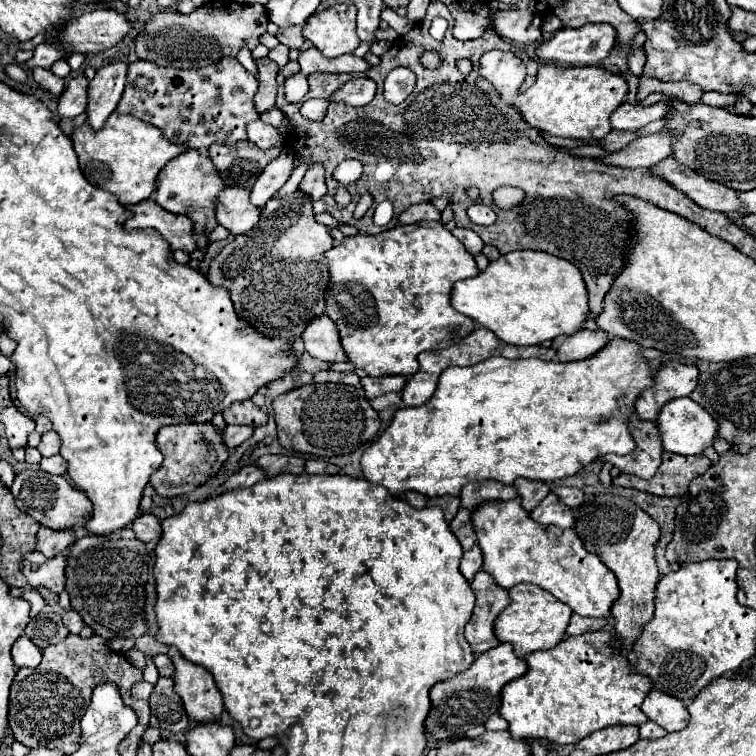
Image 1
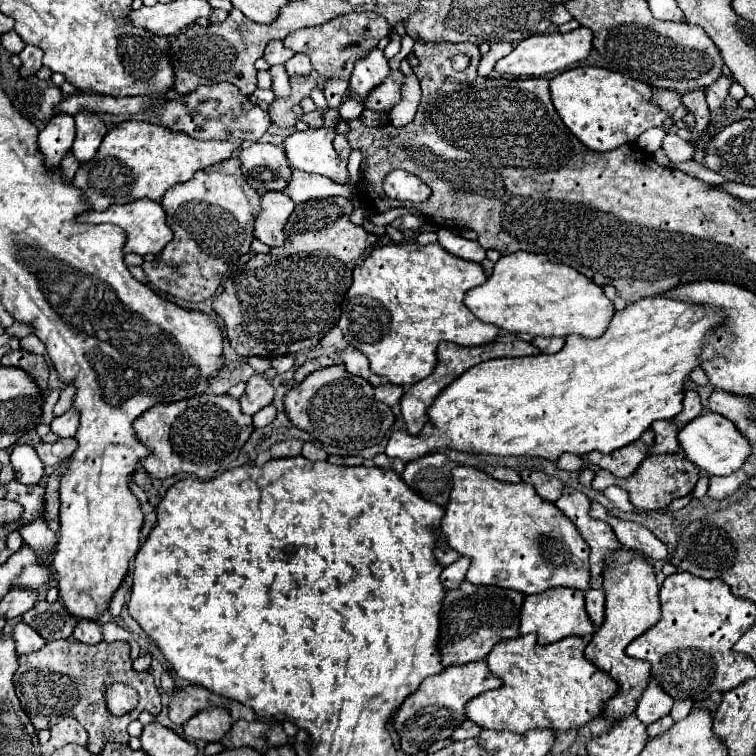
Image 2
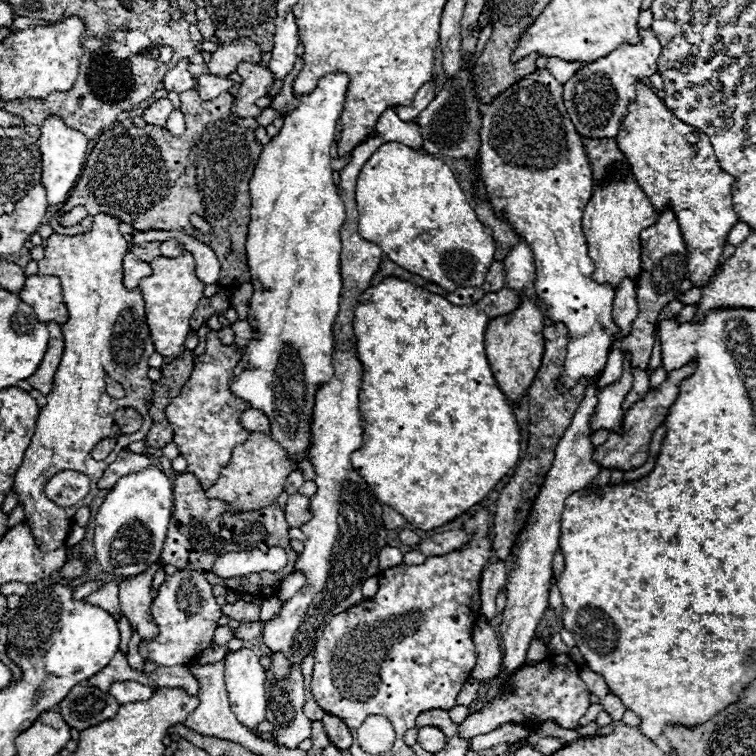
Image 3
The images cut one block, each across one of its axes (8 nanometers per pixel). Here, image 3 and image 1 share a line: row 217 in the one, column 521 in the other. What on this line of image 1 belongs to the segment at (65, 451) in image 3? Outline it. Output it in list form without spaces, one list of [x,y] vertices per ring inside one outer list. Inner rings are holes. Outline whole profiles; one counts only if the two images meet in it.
[[[542,64],[536,82],[526,92],[514,96],[514,92],[504,90],[502,84],[496,86],[496,90],[508,102],[516,104],[524,120],[534,128],[540,128],[560,138],[600,140],[612,130],[610,114],[626,100],[628,82],[620,74],[612,74],[598,66],[564,68],[554,64]]]

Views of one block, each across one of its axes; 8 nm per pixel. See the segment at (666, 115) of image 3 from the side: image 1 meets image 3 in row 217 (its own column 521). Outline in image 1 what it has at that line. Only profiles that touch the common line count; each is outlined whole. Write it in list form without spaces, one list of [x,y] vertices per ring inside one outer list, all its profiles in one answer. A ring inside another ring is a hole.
[[[586,632],[580,636],[566,636],[560,646],[552,650],[536,650],[526,658],[528,672],[504,686],[500,716],[508,722],[508,732],[514,740],[548,740],[550,744],[576,744],[588,734],[616,726],[616,724],[634,724],[640,726],[648,718],[640,710],[642,700],[650,692],[648,676],[634,672],[632,664],[620,652],[620,640],[608,632]]]

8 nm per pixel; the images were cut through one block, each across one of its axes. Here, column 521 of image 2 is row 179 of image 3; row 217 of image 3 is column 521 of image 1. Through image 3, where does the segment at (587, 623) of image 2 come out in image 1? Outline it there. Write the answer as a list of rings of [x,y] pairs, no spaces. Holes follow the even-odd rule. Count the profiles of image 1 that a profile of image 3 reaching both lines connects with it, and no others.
[[[516,584],[508,590],[508,594],[510,606],[502,610],[500,616],[496,618],[496,638],[500,642],[512,644],[516,656],[520,658],[536,650],[554,648],[562,642],[562,638],[566,636],[568,620],[572,616],[572,610],[566,604],[560,604],[550,592],[544,592],[534,584]]]

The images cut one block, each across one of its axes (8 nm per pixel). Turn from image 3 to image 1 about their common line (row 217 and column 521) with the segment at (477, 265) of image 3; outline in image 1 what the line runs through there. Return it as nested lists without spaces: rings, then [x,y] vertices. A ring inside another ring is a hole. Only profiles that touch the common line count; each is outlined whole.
[[[612,338],[600,352],[582,362],[544,362],[540,358],[508,360],[502,356],[486,358],[468,368],[450,366],[442,372],[432,398],[418,408],[400,408],[392,424],[362,456],[362,474],[402,496],[406,490],[416,490],[424,496],[458,496],[468,480],[498,480],[512,484],[524,476],[530,480],[560,480],[576,474],[594,458],[604,454],[628,454],[634,450],[634,440],[628,430],[628,416],[636,412],[636,398],[646,388],[652,388],[654,376],[648,360],[642,356],[642,346]]]

